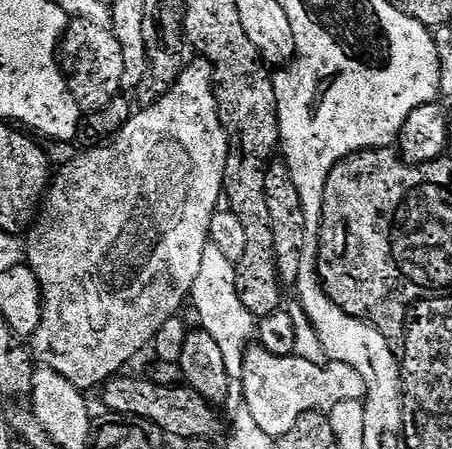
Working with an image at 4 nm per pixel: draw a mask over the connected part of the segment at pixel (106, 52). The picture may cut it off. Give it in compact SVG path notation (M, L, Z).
M78 18L68 23L62 39L62 73L68 81L68 90L81 111L97 110L121 93L122 49L108 26L99 26Z

